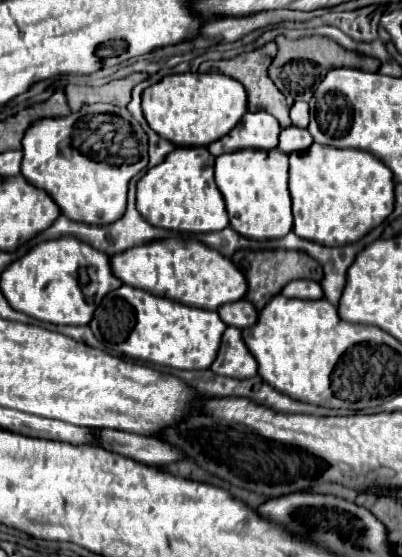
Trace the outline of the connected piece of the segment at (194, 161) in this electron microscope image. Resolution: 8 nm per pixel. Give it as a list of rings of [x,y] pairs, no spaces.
[[[176,148],[138,182],[136,208],[150,224],[182,232],[218,232],[228,226],[222,194],[214,182],[214,156],[206,148]]]

